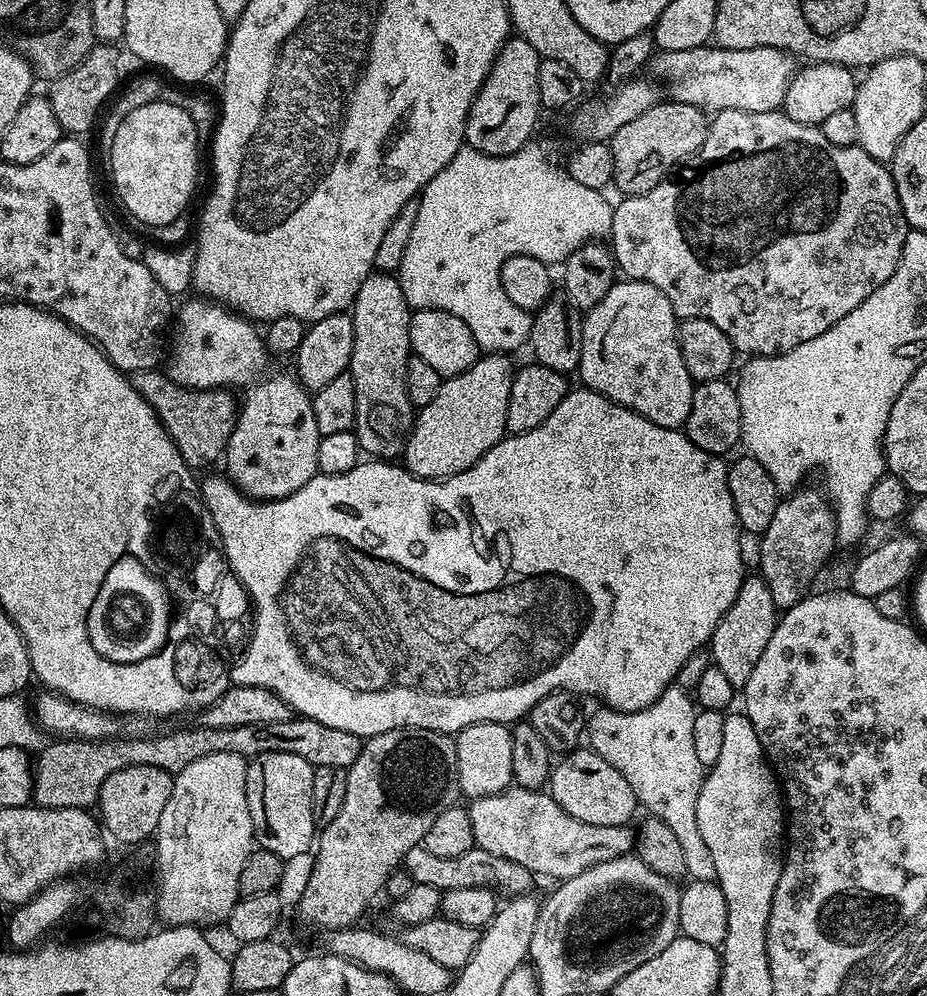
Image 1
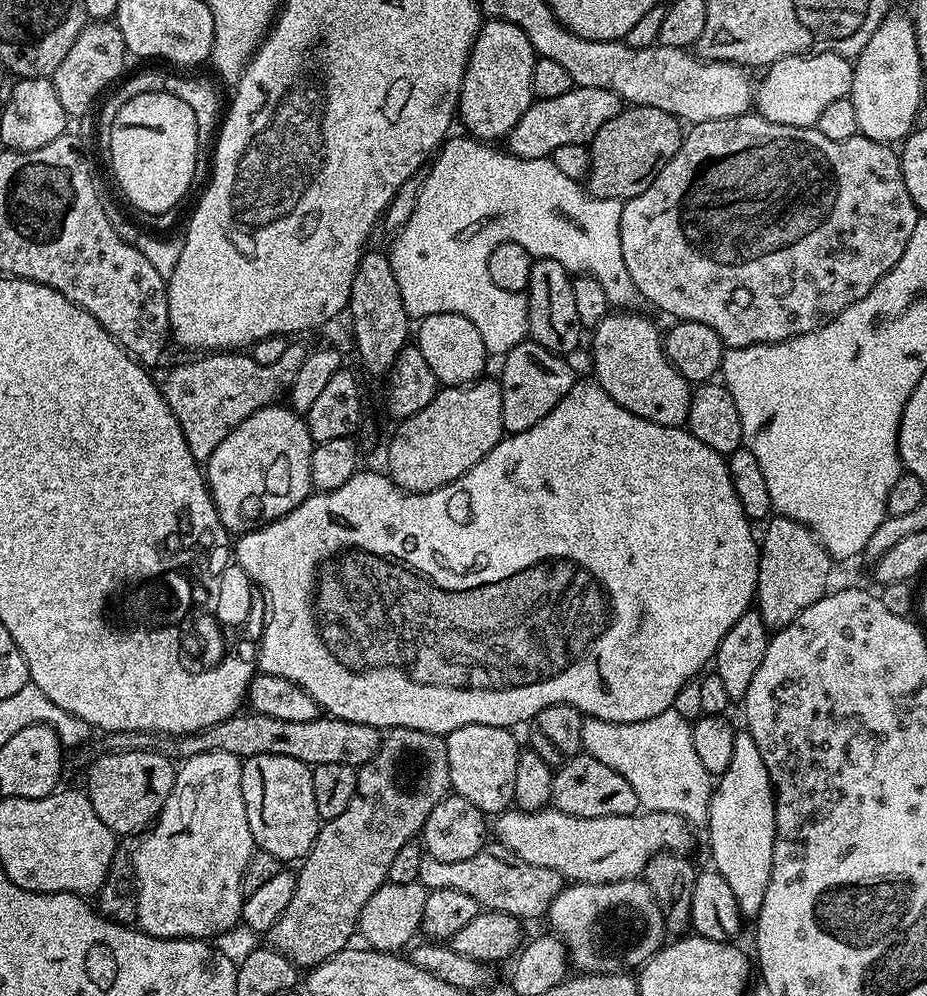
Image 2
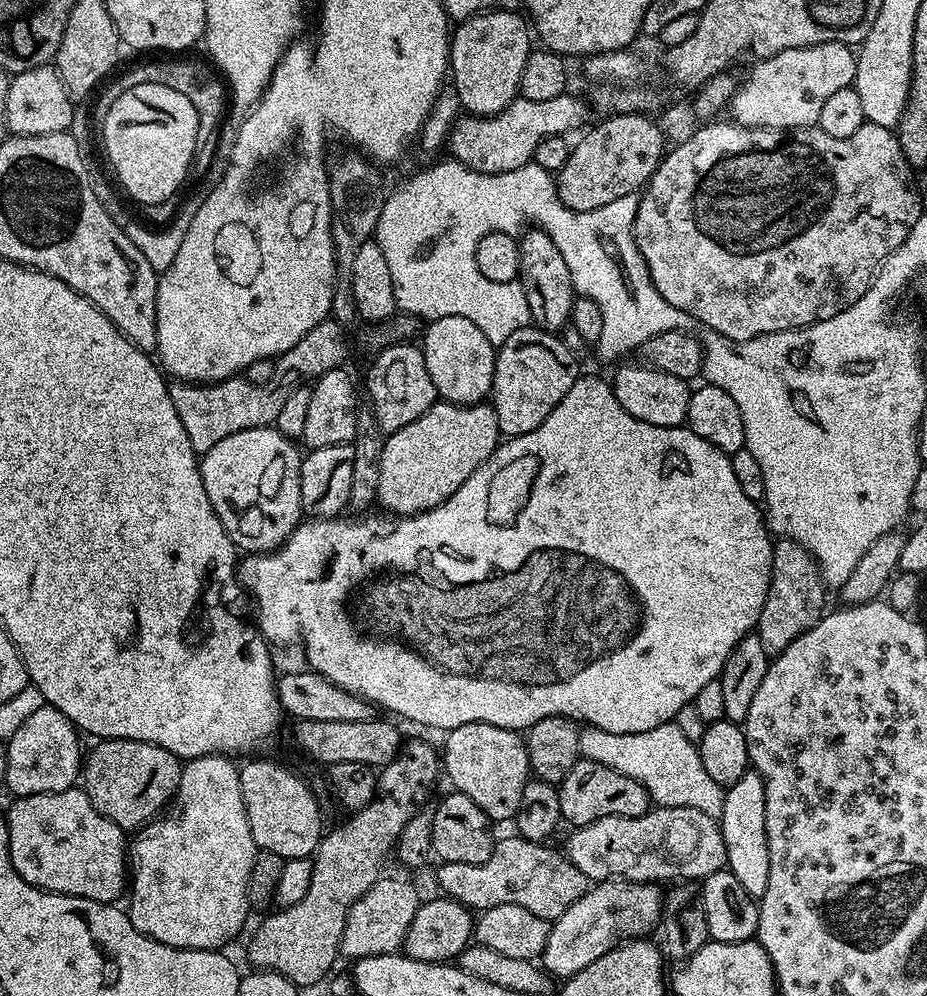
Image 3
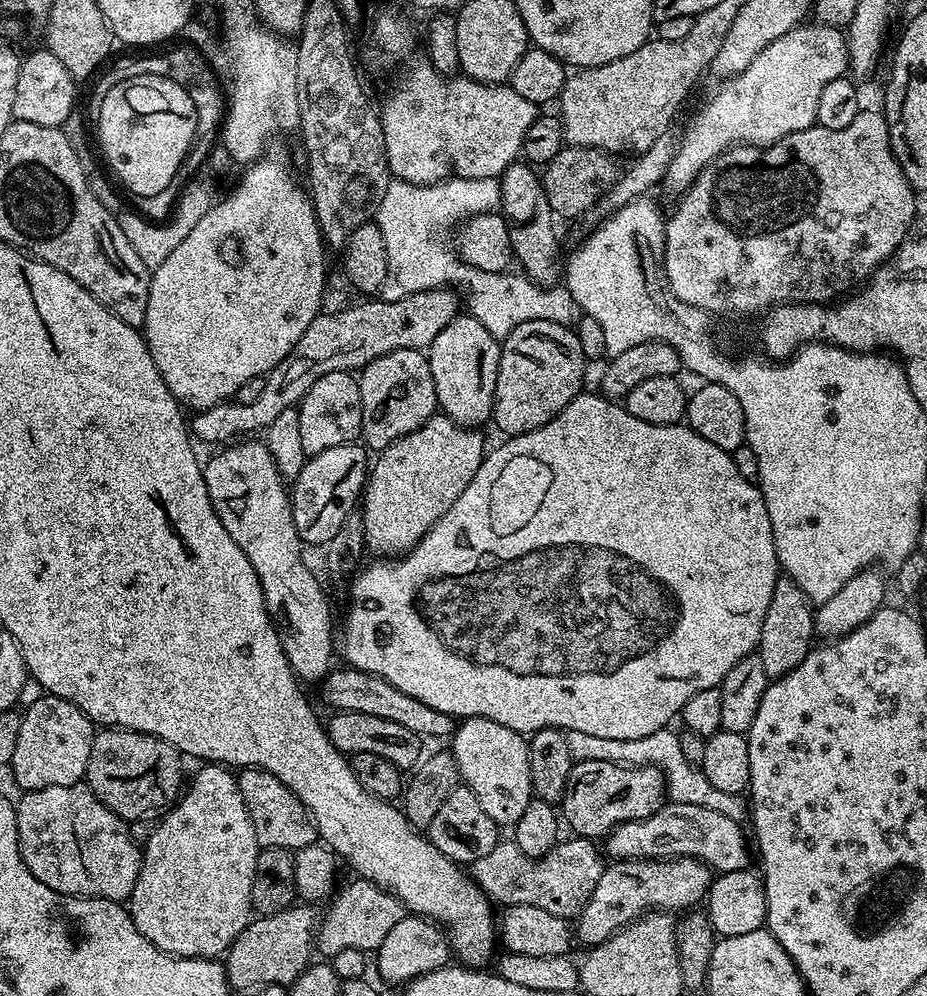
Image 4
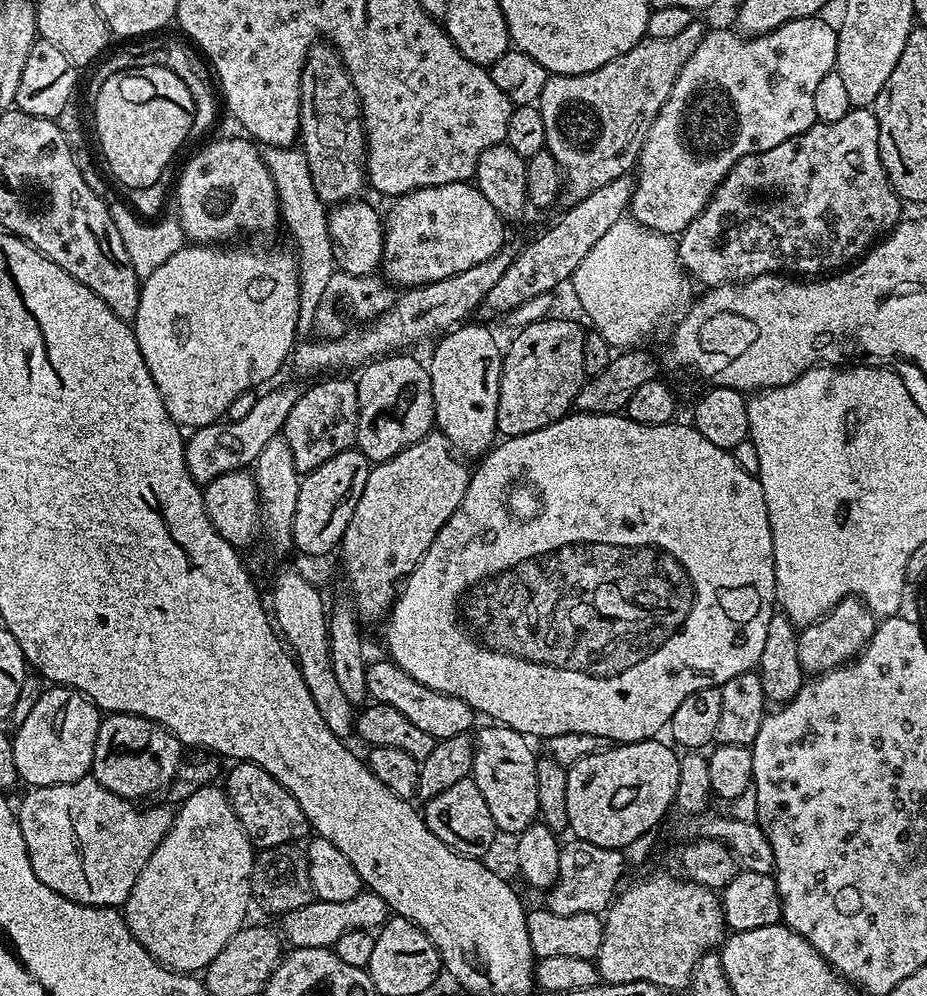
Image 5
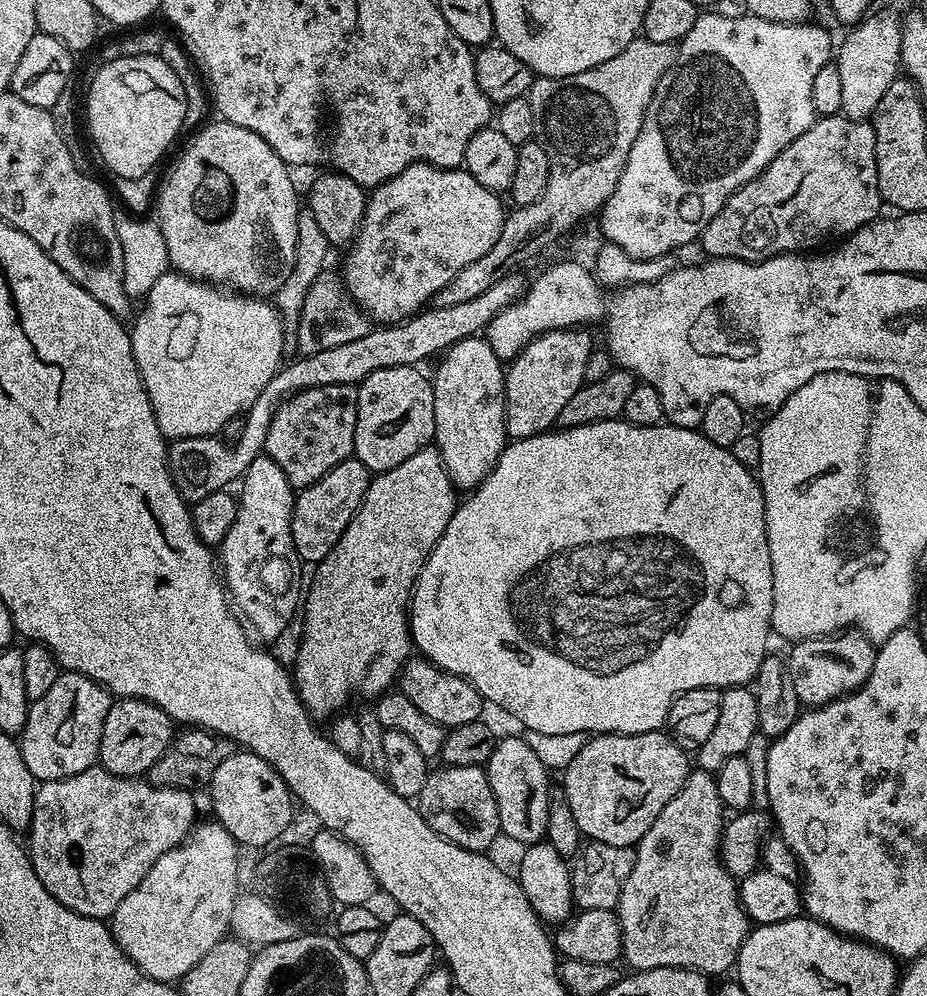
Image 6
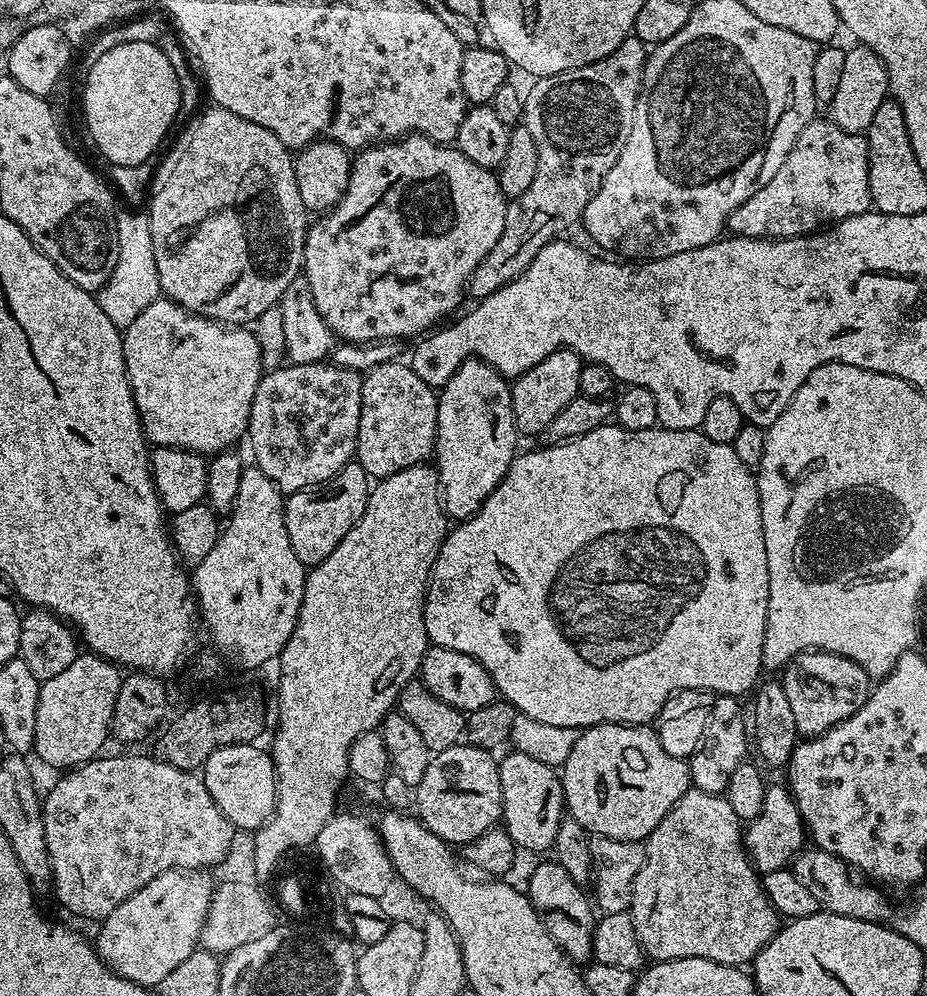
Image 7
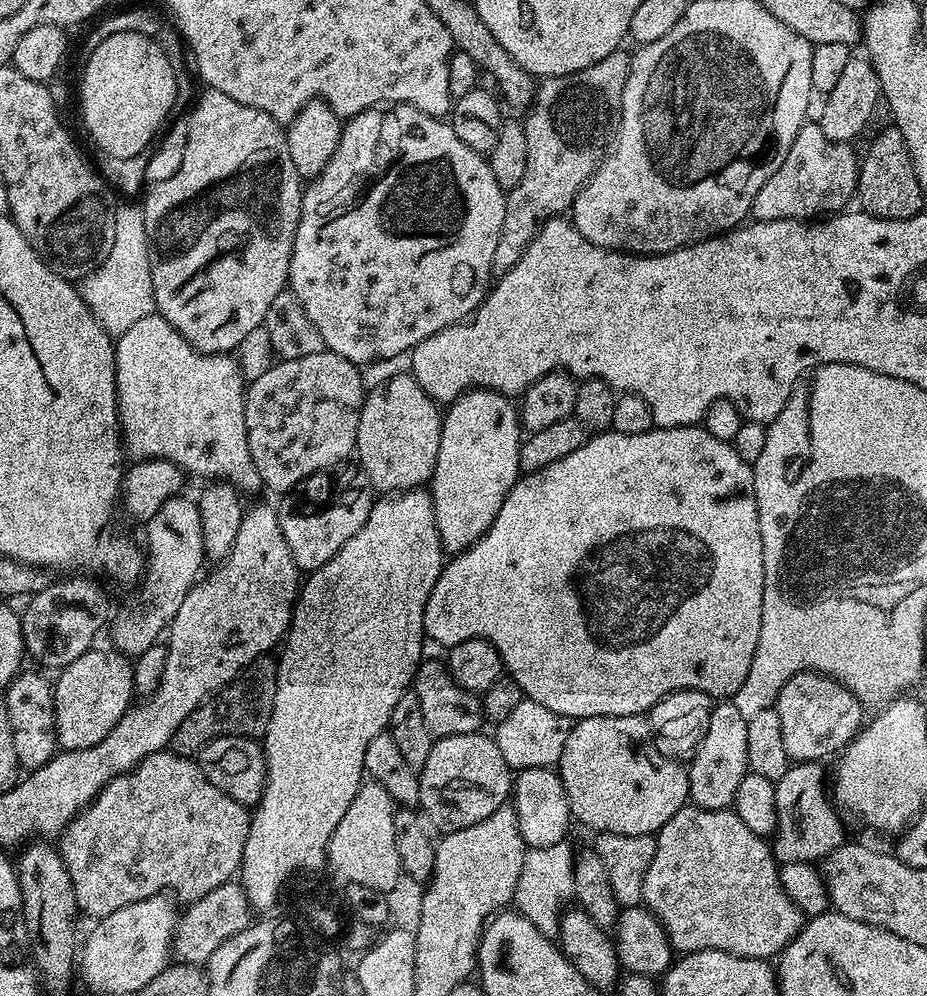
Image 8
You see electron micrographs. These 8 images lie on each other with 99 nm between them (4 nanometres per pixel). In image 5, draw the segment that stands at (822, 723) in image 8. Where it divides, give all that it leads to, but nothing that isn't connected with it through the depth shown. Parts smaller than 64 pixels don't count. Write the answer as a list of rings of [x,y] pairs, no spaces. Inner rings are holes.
[[[847,596],[841,604],[835,604],[821,620],[805,624],[799,629],[796,637],[798,662],[808,674],[829,672],[842,664],[847,664],[849,660],[856,659],[870,642],[877,623],[877,617],[872,615],[864,601],[857,600],[855,596]]]

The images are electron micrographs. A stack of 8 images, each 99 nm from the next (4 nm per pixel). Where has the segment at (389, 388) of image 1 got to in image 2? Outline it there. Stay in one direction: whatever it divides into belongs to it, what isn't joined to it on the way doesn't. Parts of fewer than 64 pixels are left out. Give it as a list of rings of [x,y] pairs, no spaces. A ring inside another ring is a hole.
[[[365,251],[360,259],[358,270],[354,274],[354,286],[348,299],[347,315],[352,315],[352,336],[356,339],[356,352],[364,363],[364,368],[372,376],[387,377],[399,352],[405,348],[410,340],[410,317],[408,311],[402,306],[402,294],[398,294],[398,281],[394,278],[394,270],[390,266],[387,255],[382,251]]]

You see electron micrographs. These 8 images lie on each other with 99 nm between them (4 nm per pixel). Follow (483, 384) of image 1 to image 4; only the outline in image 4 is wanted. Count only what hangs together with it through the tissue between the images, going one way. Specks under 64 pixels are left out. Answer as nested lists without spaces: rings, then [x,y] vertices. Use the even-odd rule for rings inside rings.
[[[443,414],[431,416],[429,420],[422,426],[418,426],[418,430],[414,430],[410,434],[406,434],[402,438],[398,438],[389,448],[383,449],[379,453],[380,456],[375,457],[374,463],[371,465],[368,479],[365,483],[362,496],[362,513],[364,515],[365,524],[365,542],[367,551],[373,552],[373,557],[376,558],[396,558],[401,554],[407,553],[409,548],[412,548],[421,540],[434,525],[442,518],[442,514],[446,514],[446,510],[450,510],[450,506],[454,506],[454,502],[458,502],[458,498],[462,498],[462,490],[466,490],[466,486],[470,486],[470,482],[474,478],[474,474],[478,474],[478,466],[482,466],[486,455],[486,447],[484,448],[483,431],[477,430],[472,426],[456,424],[450,417]]]

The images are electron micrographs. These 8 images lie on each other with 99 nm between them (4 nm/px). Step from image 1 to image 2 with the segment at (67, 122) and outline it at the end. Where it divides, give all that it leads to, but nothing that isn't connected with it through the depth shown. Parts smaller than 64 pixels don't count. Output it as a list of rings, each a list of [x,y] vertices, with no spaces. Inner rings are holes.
[[[89,22],[84,25],[82,34],[78,34],[74,46],[70,46],[66,58],[62,58],[58,70],[54,70],[50,77],[54,90],[58,90],[62,110],[66,110],[68,117],[86,115],[91,110],[92,103],[96,99],[99,101],[125,75],[124,56],[126,57],[124,39],[115,23]]]

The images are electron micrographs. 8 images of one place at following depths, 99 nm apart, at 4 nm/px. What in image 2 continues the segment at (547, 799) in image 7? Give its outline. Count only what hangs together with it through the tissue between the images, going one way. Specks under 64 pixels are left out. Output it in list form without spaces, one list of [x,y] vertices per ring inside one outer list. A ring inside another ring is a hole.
[[[467,724],[447,733],[446,758],[450,758],[451,791],[474,802],[485,814],[507,812],[513,807],[514,773],[518,770],[521,745],[516,745],[513,733],[498,726]]]

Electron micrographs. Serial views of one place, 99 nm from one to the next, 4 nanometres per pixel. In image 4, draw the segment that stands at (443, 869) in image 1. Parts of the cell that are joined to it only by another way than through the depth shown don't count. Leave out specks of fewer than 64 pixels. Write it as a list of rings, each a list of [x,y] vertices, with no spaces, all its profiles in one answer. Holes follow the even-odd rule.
[[[588,838],[561,839],[545,856],[528,856],[515,842],[497,842],[494,850],[486,854],[486,858],[478,858],[470,866],[470,876],[477,887],[482,889],[488,899],[500,906],[521,904],[522,906],[538,906],[538,910],[546,910],[555,916],[565,918],[579,917],[586,906],[590,894],[594,894],[594,886],[598,886],[598,878],[602,878],[606,867],[605,857],[595,848]]]

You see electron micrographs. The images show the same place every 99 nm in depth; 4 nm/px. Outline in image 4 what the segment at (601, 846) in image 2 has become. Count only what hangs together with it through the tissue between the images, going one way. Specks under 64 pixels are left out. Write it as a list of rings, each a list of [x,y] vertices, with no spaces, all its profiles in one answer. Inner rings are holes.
[[[665,803],[664,807],[645,820],[619,824],[606,837],[607,855],[617,860],[677,860],[685,856],[701,860],[713,873],[742,872],[749,867],[750,840],[744,837],[741,821],[706,810],[706,806]]]

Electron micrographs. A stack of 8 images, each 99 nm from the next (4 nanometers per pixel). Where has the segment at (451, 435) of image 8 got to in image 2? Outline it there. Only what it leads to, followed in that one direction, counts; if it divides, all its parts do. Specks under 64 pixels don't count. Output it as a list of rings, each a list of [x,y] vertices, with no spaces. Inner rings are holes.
[[[447,312],[423,317],[419,321],[420,329],[415,329],[414,344],[420,349],[422,358],[426,358],[426,366],[434,370],[437,381],[444,386],[463,386],[485,375],[484,363],[490,360],[486,346],[482,342],[482,334],[474,327],[470,318],[462,318],[462,314]]]

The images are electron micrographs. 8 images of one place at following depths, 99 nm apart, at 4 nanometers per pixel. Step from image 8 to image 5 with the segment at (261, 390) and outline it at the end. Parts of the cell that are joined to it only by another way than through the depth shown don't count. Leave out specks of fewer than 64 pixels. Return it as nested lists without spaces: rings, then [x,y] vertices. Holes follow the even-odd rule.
[[[324,380],[313,388],[305,387],[294,410],[286,418],[282,429],[284,441],[290,446],[296,471],[303,474],[318,470],[322,462],[330,462],[334,454],[342,454],[356,442],[358,426],[358,390],[356,380]]]

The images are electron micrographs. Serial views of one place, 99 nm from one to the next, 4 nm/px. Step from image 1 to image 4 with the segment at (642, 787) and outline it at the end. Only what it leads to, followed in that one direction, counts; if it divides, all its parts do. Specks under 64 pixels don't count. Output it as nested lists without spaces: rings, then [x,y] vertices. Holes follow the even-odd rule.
[[[671,727],[658,730],[654,734],[646,734],[646,738],[623,740],[622,738],[597,738],[595,734],[582,734],[582,730],[574,730],[566,735],[566,746],[570,746],[570,754],[576,762],[614,762],[625,766],[647,766],[656,768],[664,775],[666,796],[673,804],[689,804],[690,806],[706,806],[706,810],[714,810],[717,814],[726,814],[726,818],[743,821],[749,815],[750,804],[743,795],[735,796],[717,790],[706,778],[699,767],[686,762],[682,754],[679,735]]]

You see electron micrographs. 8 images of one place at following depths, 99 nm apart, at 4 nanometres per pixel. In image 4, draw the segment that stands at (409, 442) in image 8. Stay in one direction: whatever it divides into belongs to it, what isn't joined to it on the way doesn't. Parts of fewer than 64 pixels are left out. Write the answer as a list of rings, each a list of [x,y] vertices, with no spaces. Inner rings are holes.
[[[421,349],[394,350],[359,369],[358,379],[362,402],[360,434],[369,449],[389,448],[395,440],[418,430],[418,426],[437,415],[434,374],[430,374],[428,357]]]

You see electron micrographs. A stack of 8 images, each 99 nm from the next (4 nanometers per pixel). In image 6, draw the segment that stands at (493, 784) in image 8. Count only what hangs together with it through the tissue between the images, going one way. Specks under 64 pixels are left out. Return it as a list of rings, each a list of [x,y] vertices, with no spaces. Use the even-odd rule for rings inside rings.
[[[440,766],[426,778],[418,797],[420,816],[442,838],[471,852],[489,851],[488,847],[501,835],[498,802],[490,790],[488,773],[481,766]]]

